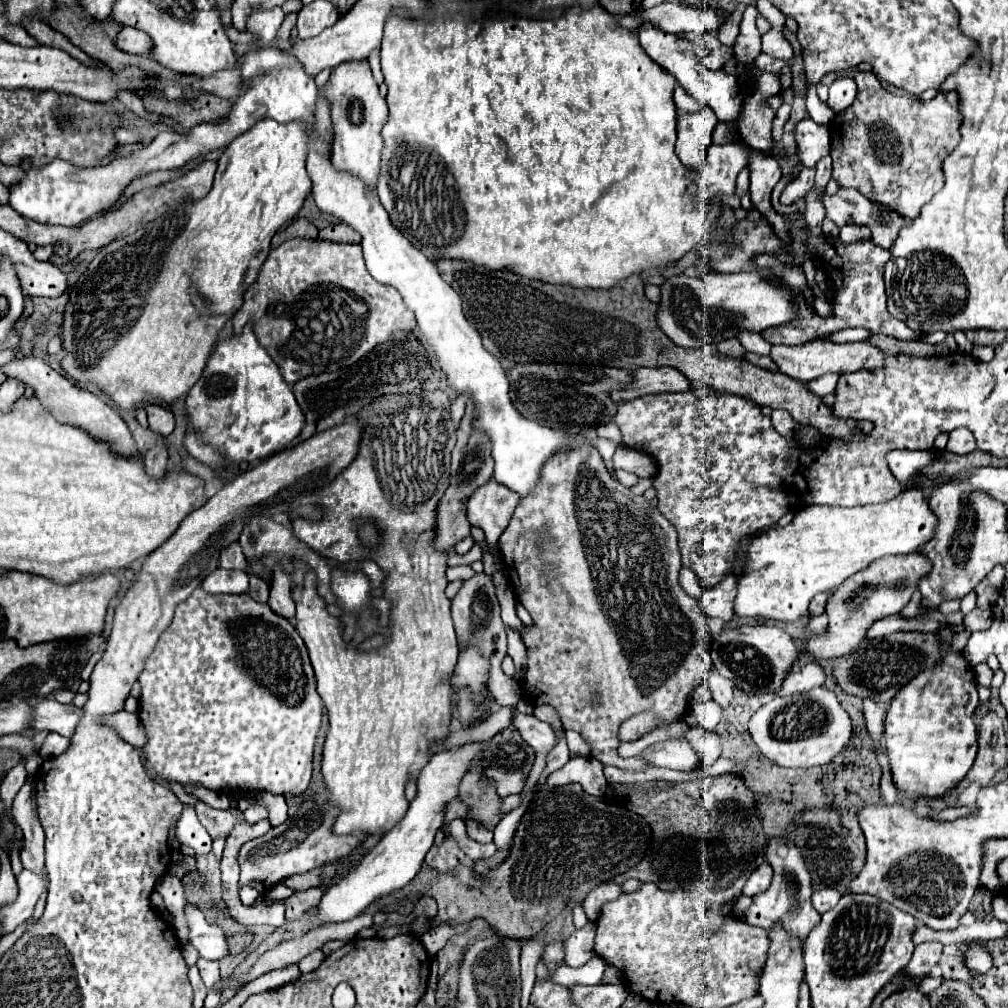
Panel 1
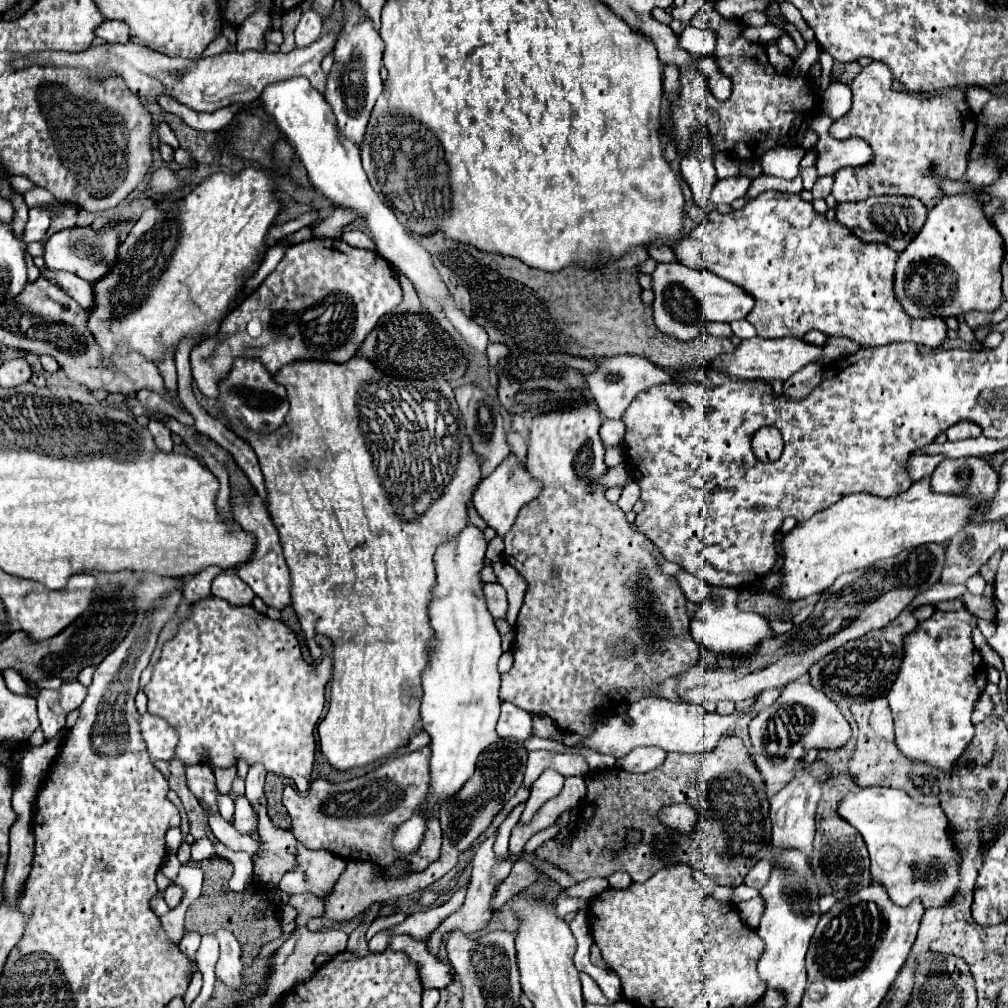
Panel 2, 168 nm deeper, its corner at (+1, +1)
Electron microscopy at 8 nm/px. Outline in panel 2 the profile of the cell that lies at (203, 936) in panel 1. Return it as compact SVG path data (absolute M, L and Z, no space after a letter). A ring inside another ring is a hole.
M218 929L216 939L220 943L220 961L216 963L216 975L228 987L238 987L242 983L242 963L240 963L240 945L228 929Z

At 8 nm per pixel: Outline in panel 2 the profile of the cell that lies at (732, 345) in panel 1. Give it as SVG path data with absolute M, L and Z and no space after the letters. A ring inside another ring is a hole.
M708 323L706 331L710 335L714 335L714 337L726 337L726 339L730 339L734 335L732 329L730 329L730 325L726 325L726 323Z

